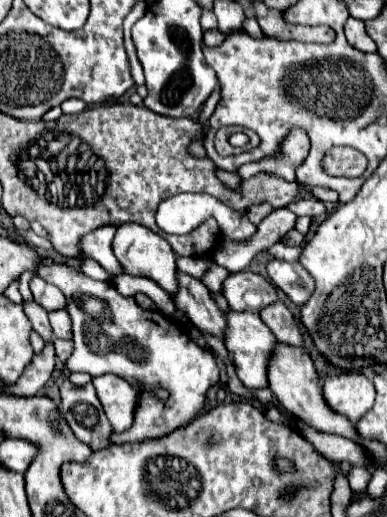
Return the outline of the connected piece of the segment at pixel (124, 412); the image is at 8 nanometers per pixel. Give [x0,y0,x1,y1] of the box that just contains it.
[92,374,136,432]

